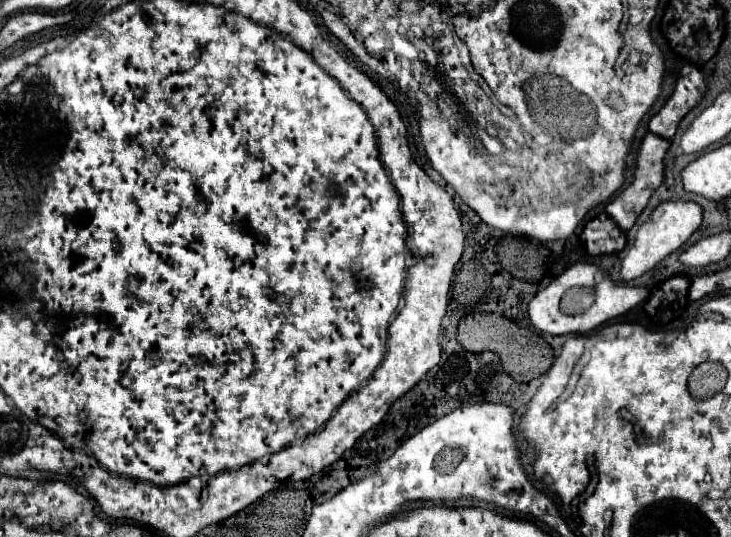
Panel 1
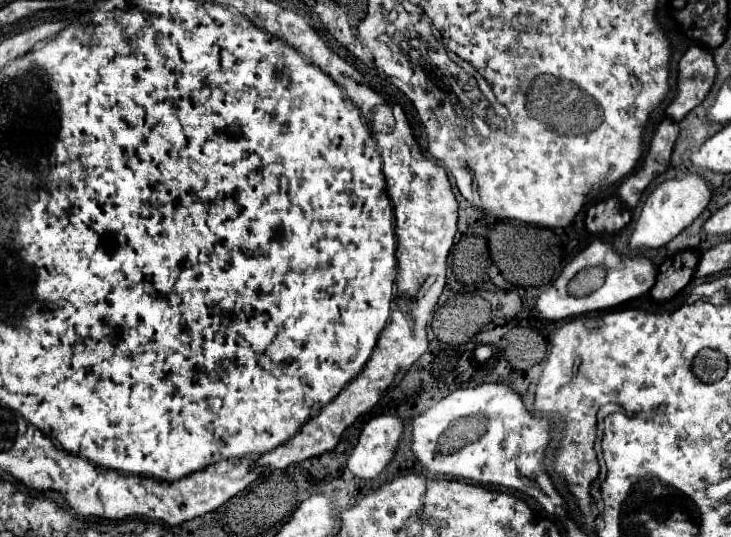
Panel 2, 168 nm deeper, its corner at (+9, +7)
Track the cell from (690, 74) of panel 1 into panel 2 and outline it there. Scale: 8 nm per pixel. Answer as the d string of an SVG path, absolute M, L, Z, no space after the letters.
M691 46L679 60L677 96L665 108L665 116L681 122L689 110L703 102L703 98L713 86L713 78L715 64L711 52L701 46Z

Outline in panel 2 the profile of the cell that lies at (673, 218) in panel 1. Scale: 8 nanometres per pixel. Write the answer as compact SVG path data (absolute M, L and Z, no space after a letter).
M687 174L679 180L665 180L659 184L643 204L641 216L637 220L637 226L631 234L629 248L631 250L643 250L643 248L661 248L669 240L673 240L683 228L687 228L709 204L711 190L707 182L697 174Z

